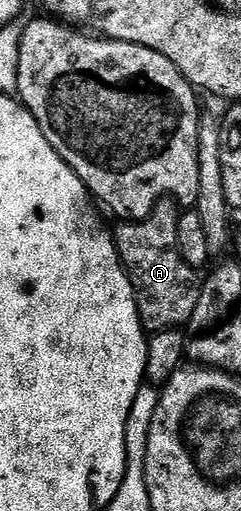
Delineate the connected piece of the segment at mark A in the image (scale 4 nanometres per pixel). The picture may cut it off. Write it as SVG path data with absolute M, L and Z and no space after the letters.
M167 198L156 205L148 218L122 222L117 225L119 228L113 229L114 242L118 245L122 267L129 274L134 287L138 316L142 319L143 328L150 334L189 325L204 287L199 269L188 266L188 262L180 258L176 242L179 215L179 205Z

